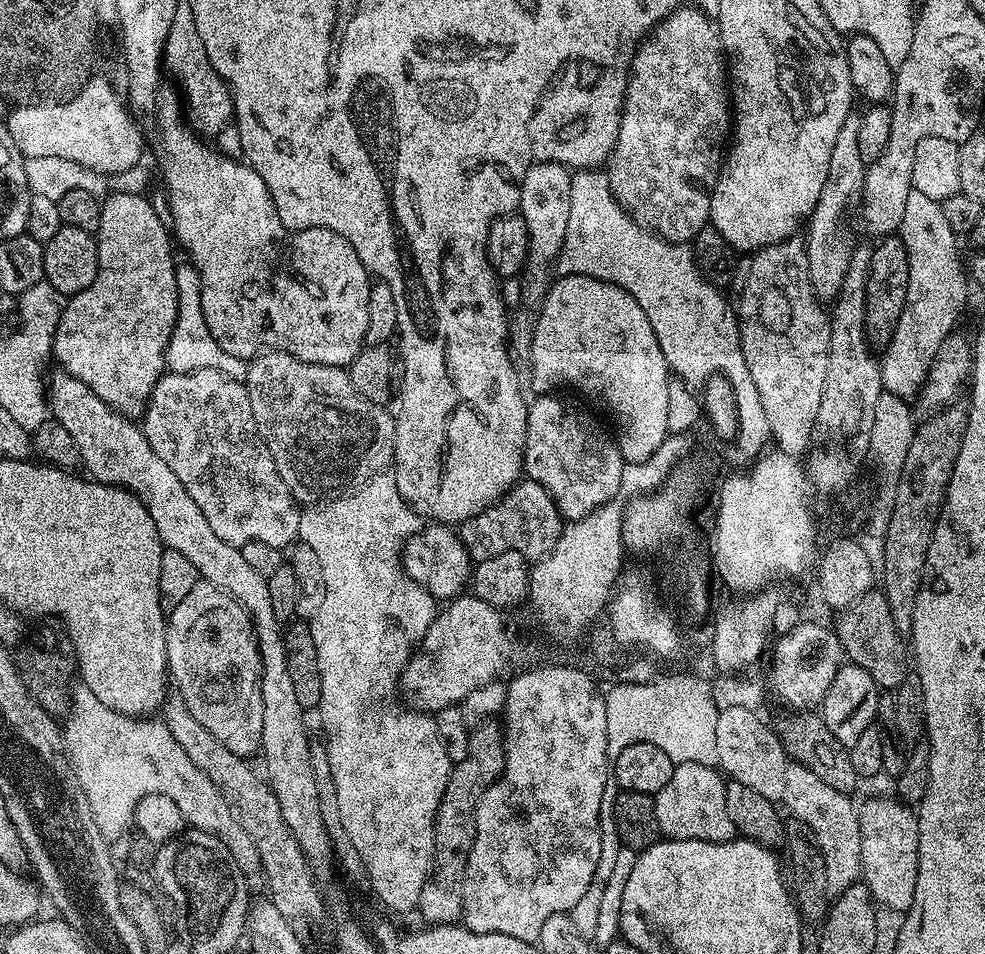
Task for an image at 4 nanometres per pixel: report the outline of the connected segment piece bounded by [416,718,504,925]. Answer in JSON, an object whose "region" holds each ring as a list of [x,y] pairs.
{"region":[[[481,719],[469,731],[468,737],[470,746],[466,758],[453,764],[442,802],[436,811],[432,865],[428,867],[428,877],[422,882],[422,892],[416,903],[418,913],[424,919],[421,921],[429,925],[455,924],[464,915],[462,886],[470,846],[476,833],[476,807],[480,796],[486,794],[486,790],[504,770],[504,730],[499,719]]]}

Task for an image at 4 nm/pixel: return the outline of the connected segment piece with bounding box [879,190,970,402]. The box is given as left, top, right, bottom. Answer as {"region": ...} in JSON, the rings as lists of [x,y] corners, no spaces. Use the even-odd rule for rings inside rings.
{"region":[[[910,190],[906,194],[906,211],[898,229],[900,241],[906,246],[910,262],[910,282],[906,290],[906,306],[892,340],[883,349],[884,358],[879,365],[883,391],[912,402],[920,395],[927,377],[931,359],[938,346],[957,327],[960,315],[965,315],[969,277],[960,265],[960,248],[956,232],[946,222],[944,205],[926,194]]]}

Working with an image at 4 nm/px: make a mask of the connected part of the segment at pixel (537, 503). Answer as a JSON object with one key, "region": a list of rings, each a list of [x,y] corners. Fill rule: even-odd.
{"region":[[[524,478],[515,483],[495,503],[489,505],[484,512],[480,512],[477,516],[470,517],[461,523],[458,528],[458,535],[460,541],[464,543],[464,549],[468,552],[469,560],[473,562],[479,562],[503,552],[517,552],[529,561],[536,562],[548,555],[551,548],[558,542],[558,538],[565,527],[565,521],[562,519],[552,495],[538,482]]]}

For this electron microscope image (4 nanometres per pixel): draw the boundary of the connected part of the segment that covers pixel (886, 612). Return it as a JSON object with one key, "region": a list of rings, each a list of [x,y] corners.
{"region":[[[873,590],[867,592],[859,604],[843,609],[837,616],[840,617],[837,618],[836,624],[834,623],[834,631],[837,640],[840,641],[843,655],[851,663],[858,665],[862,670],[866,670],[866,674],[870,674],[870,678],[876,683],[877,689],[895,690],[899,688],[900,683],[906,678],[906,672],[904,672],[906,644],[894,626],[894,618],[890,618],[890,606],[886,602],[883,591]]]}

